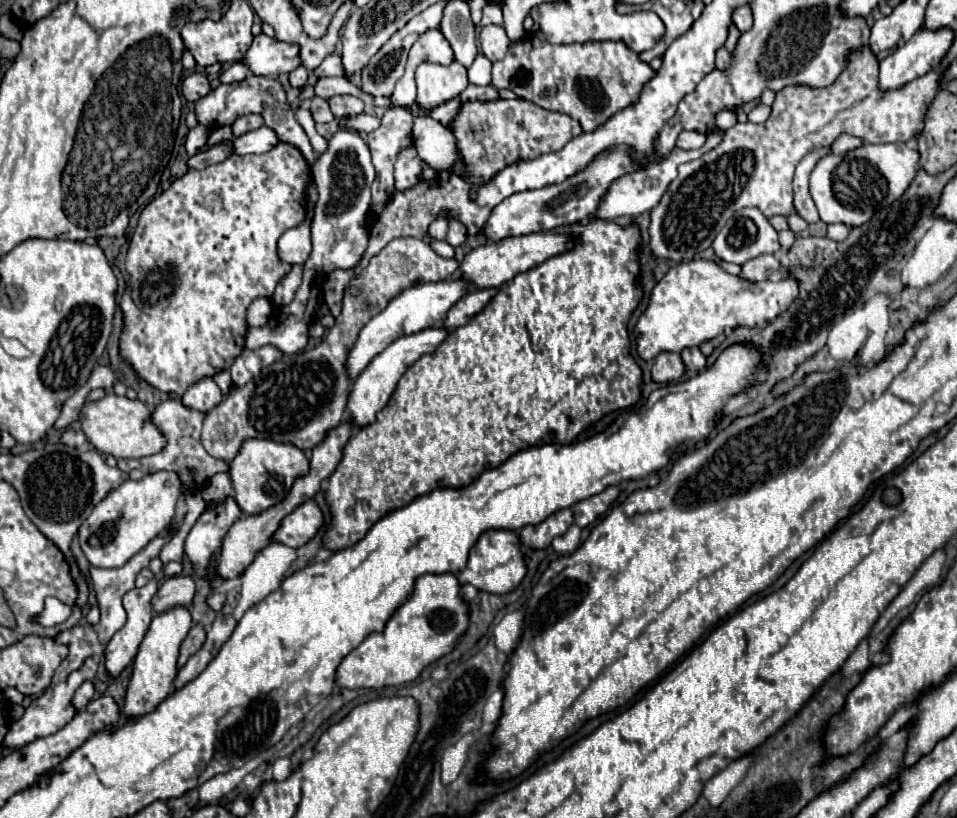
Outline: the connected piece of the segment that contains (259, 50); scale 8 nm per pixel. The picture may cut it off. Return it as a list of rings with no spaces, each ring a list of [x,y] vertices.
[[[260,34],[248,48],[244,62],[250,66],[252,74],[278,76],[282,72],[292,72],[302,64],[300,46]]]

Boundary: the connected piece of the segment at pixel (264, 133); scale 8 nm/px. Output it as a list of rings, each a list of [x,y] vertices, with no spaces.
[[[262,126],[258,130],[252,130],[252,132],[236,138],[232,142],[232,146],[234,146],[236,154],[262,154],[262,152],[272,150],[278,142],[280,142],[278,134],[272,128]]]

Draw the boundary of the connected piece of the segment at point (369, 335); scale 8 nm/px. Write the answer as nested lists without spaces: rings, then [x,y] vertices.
[[[450,280],[450,282],[430,282],[430,284],[416,284],[412,288],[406,288],[402,294],[398,294],[390,304],[376,314],[362,330],[360,336],[350,350],[346,358],[346,374],[348,378],[356,378],[374,356],[384,352],[396,338],[416,334],[426,328],[440,328],[446,312],[468,292],[468,282],[464,280]]]

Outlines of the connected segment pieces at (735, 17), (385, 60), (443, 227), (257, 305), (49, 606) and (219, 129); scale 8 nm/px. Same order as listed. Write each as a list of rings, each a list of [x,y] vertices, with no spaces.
[[[740,6],[740,8],[736,8],[734,14],[732,14],[732,22],[736,24],[736,28],[738,28],[740,32],[750,30],[750,28],[752,28],[752,10],[750,10],[750,6]]]
[[[438,2],[436,6],[426,8],[422,14],[418,14],[416,18],[412,18],[404,28],[400,28],[396,34],[392,34],[392,38],[370,58],[368,66],[362,70],[362,92],[368,96],[386,96],[390,98],[394,92],[396,82],[402,78],[404,74],[404,66],[406,66],[406,58],[408,58],[408,50],[410,46],[418,40],[418,36],[430,28],[440,28],[440,18],[442,18],[442,8],[444,2]]]
[[[438,218],[436,222],[432,222],[432,226],[428,230],[432,240],[444,240],[446,232],[448,232],[448,220],[446,218]]]
[[[256,298],[250,306],[248,306],[248,314],[246,314],[246,320],[248,320],[248,326],[264,326],[268,322],[268,318],[272,316],[272,304],[268,298]]]
[[[48,597],[46,606],[44,606],[44,614],[40,614],[40,624],[42,626],[56,626],[56,624],[62,624],[68,616],[70,616],[70,606],[58,604],[56,598]]]
[[[216,126],[208,136],[208,146],[216,146],[220,142],[232,142],[236,136],[232,134],[230,126]]]

